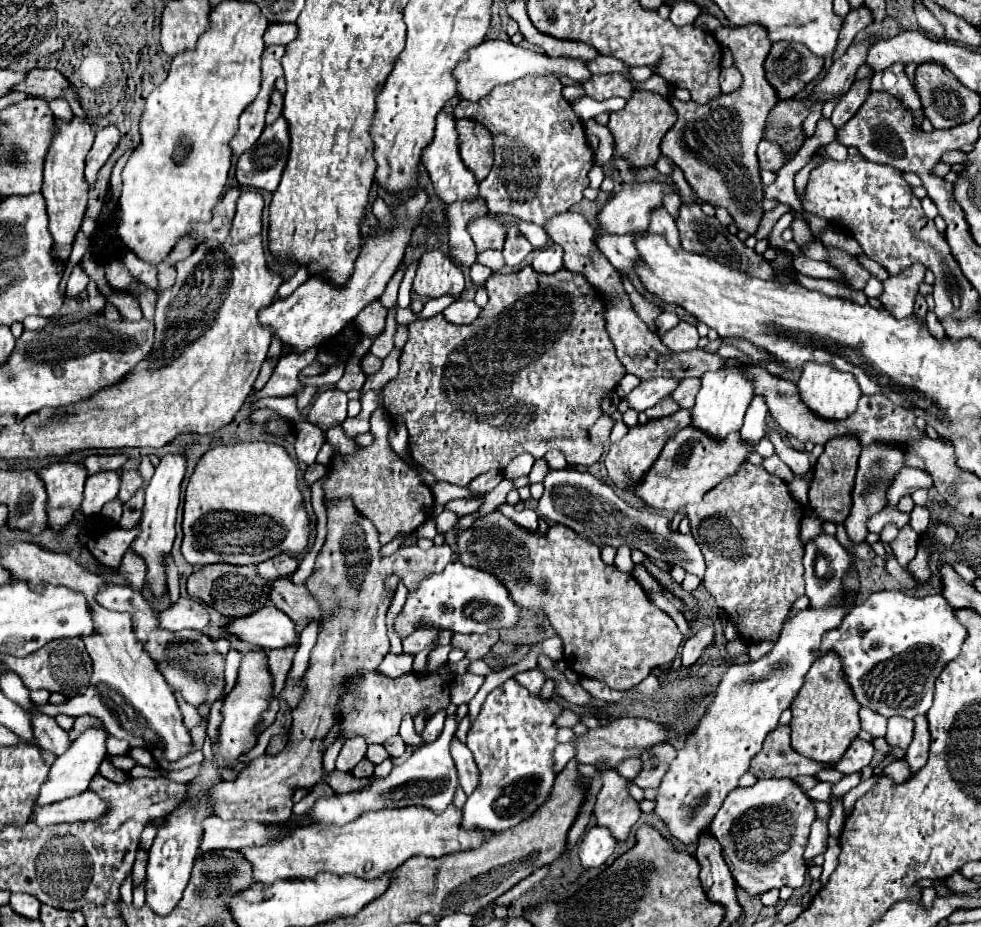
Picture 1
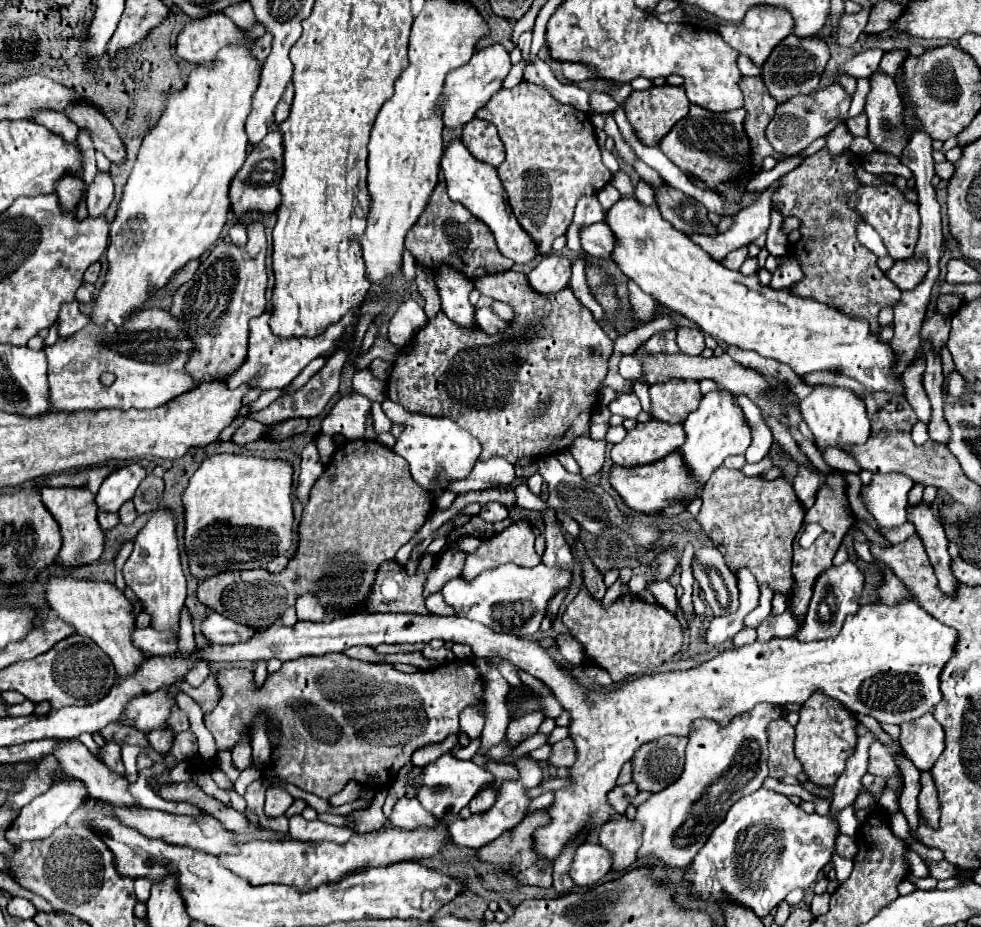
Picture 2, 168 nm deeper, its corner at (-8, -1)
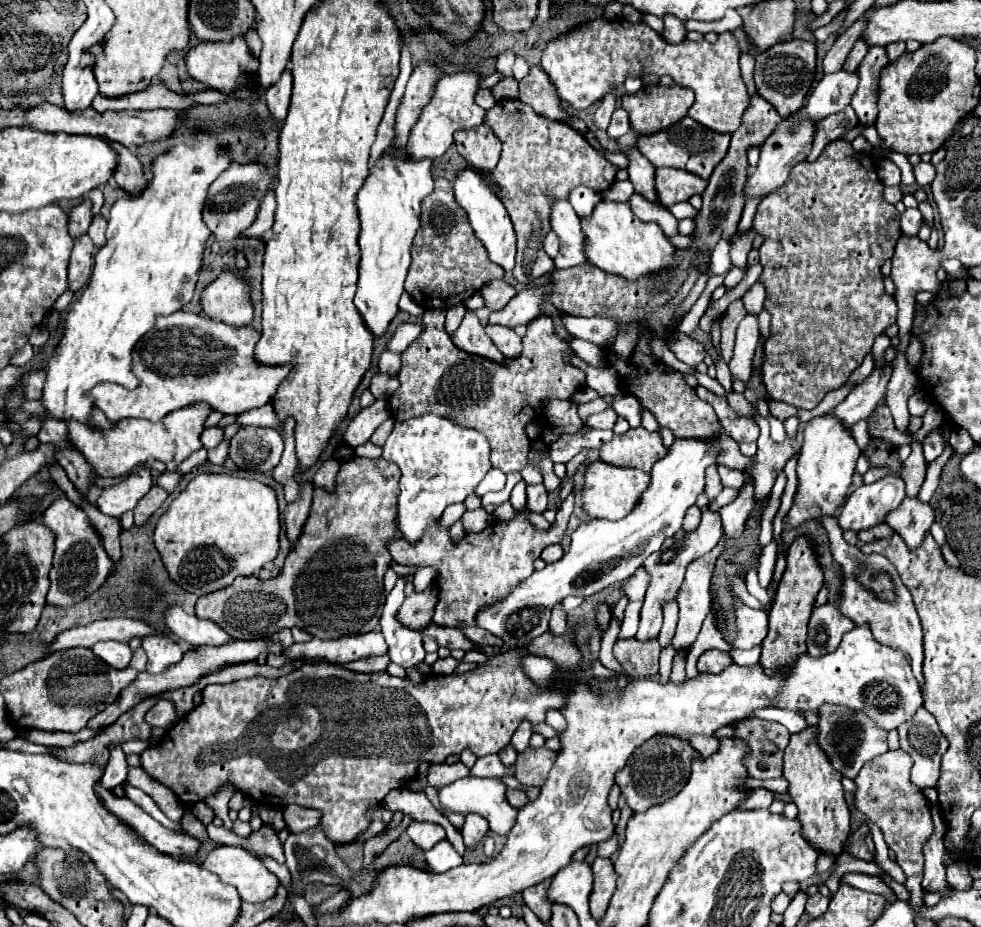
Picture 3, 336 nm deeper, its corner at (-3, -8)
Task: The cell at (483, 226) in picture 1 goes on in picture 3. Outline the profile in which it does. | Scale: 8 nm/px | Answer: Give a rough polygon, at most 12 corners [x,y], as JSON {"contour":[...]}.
{"contour":[[452,183],[422,201],[406,291],[450,309],[502,267],[470,231]]}

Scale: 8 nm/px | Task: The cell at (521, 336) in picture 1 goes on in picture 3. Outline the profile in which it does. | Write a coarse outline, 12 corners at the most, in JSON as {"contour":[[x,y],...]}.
{"contour":[[445,309],[402,355],[398,421],[434,413],[482,431],[522,471],[526,427],[586,373],[538,315],[518,359],[454,347]]}

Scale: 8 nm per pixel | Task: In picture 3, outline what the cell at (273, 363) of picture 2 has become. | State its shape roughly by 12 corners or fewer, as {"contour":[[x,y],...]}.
{"contour":[[190,311],[134,345],[136,389],[90,391],[110,421],[198,401],[262,407],[290,365],[254,359],[260,331]]}

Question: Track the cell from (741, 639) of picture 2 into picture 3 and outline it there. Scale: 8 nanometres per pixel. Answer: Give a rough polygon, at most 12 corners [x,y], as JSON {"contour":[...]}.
{"contour":[[732,599],[736,639],[732,647],[750,649],[768,631],[768,615]]}

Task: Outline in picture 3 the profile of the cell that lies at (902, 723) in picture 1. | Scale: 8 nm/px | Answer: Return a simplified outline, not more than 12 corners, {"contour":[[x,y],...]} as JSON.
{"contour":[[920,707],[898,727],[912,783],[934,787],[948,749],[936,719]]}

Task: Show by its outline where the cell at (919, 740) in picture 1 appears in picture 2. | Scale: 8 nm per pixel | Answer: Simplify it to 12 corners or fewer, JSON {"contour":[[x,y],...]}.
{"contour":[[929,772],[921,774],[919,814],[939,826],[939,798]]}

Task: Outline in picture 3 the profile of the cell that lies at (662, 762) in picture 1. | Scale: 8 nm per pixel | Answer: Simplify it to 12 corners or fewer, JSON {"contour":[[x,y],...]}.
{"contour":[[656,735],[618,771],[632,811],[674,797],[688,781],[690,743]]}

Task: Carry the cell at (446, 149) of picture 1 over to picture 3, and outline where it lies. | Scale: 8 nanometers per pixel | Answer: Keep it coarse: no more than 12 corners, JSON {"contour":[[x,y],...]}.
{"contour":[[466,167],[452,181],[490,261],[512,271],[516,235],[504,203]]}

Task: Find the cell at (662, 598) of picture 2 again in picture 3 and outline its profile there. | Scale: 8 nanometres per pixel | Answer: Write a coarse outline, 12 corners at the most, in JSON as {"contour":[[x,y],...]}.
{"contour":[[674,645],[660,653],[660,681],[670,679]]}

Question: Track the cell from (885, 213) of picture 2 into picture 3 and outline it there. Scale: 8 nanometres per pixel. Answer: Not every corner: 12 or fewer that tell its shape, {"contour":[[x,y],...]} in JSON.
{"contour":[[906,209],[900,215],[900,231],[918,235],[922,213]]}

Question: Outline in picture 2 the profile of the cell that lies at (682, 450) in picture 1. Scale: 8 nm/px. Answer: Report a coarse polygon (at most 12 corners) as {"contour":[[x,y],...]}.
{"contour":[[679,456],[617,466],[609,484],[635,512],[655,512],[683,492]]}

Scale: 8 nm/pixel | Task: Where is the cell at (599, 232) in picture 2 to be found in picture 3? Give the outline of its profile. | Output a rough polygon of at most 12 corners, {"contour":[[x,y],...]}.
{"contour":[[568,201],[552,205],[556,269],[586,263],[586,237]]}

